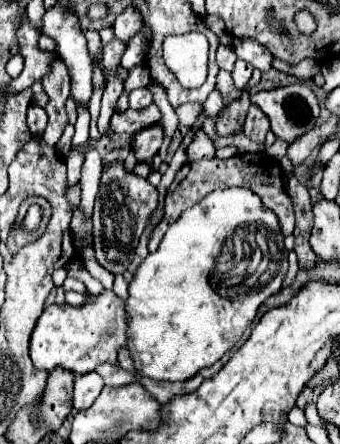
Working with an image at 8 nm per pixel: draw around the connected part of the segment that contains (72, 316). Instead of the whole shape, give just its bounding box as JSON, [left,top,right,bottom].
[32,289,128,375]

